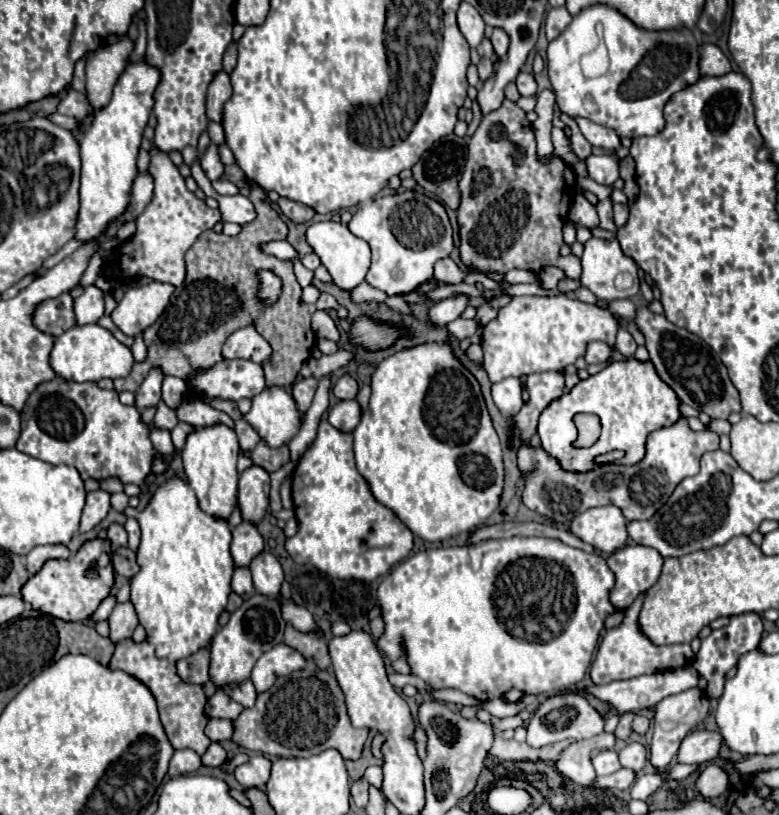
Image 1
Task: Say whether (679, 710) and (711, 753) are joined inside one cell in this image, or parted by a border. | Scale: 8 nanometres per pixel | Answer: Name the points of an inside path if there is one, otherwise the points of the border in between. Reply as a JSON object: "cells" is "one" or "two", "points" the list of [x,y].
{"cells":"two","points":[[676,758],[678,749],[680,748],[682,741],[686,738],[686,735],[689,735],[693,730],[700,729],[700,727],[702,727]]}

